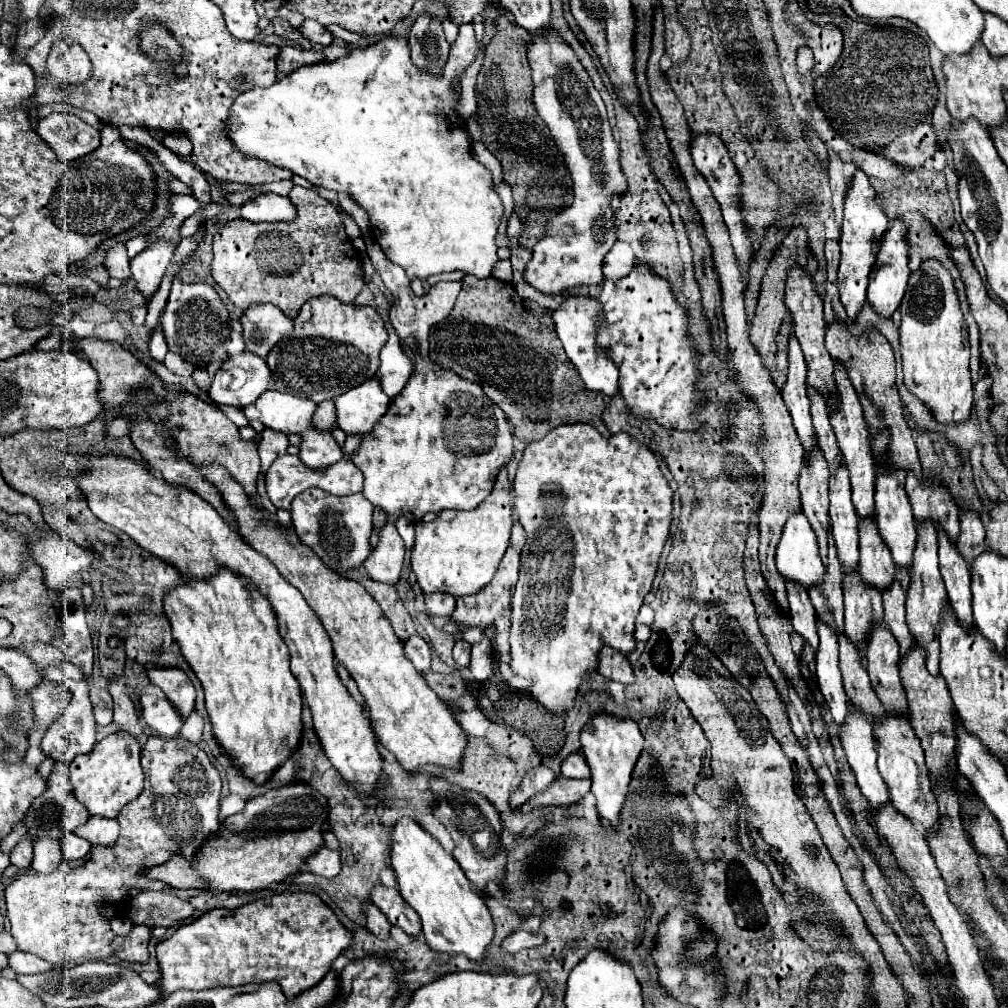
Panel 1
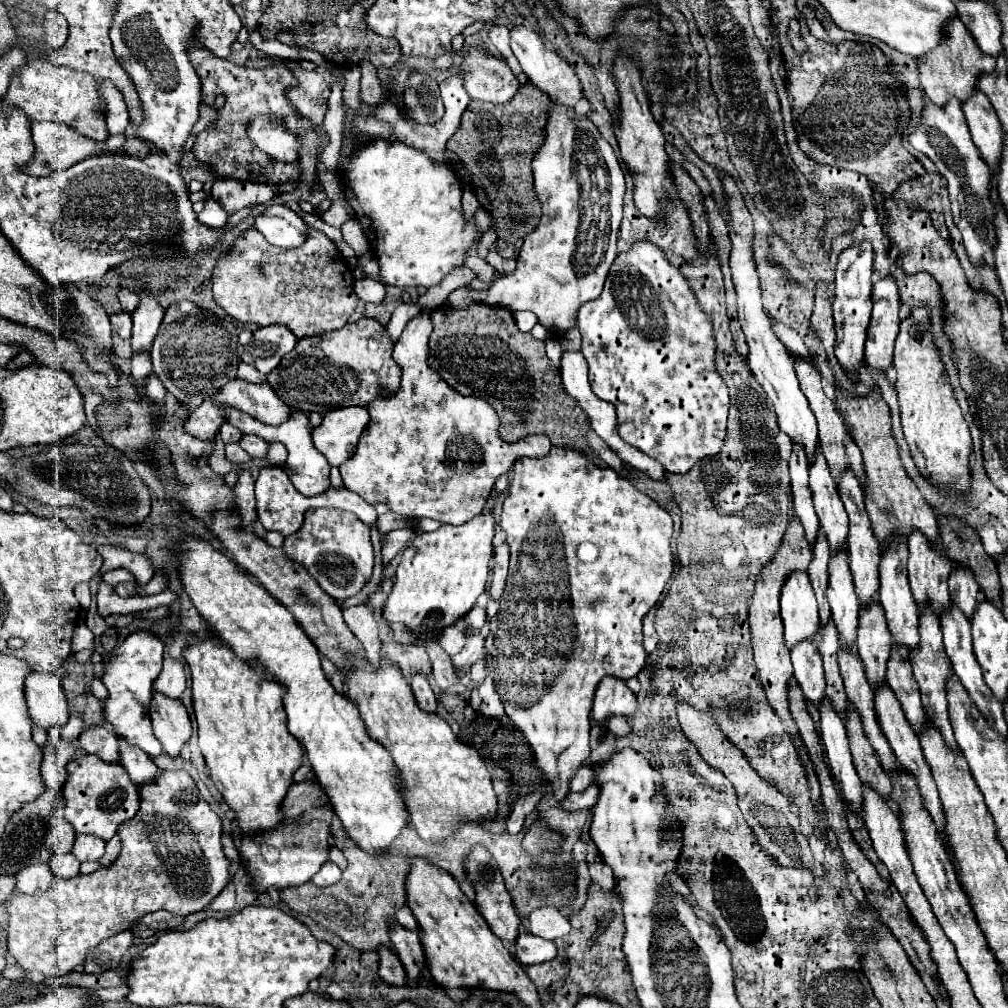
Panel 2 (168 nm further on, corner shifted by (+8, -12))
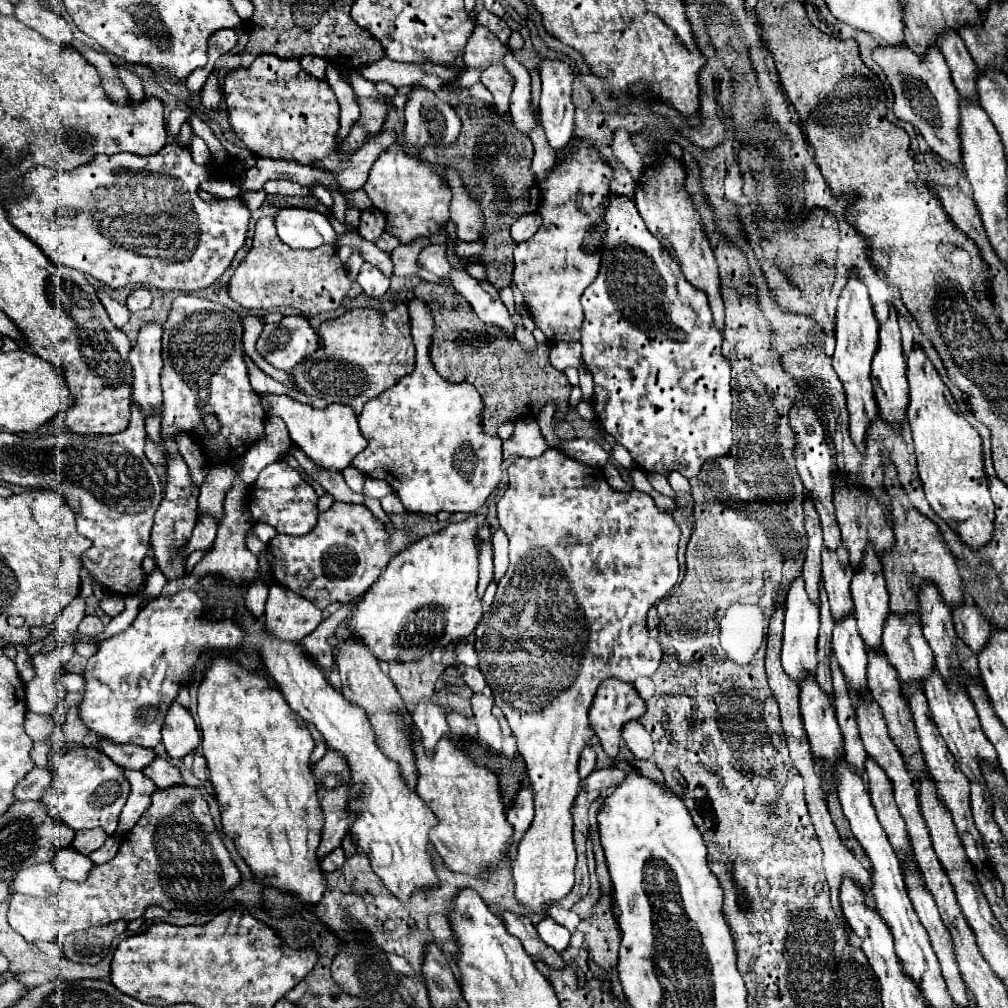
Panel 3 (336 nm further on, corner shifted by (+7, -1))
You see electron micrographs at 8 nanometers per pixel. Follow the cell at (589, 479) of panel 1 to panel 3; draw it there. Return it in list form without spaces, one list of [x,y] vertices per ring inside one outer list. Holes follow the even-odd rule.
[[[548,449],[544,455],[540,455],[536,459],[518,457],[508,467],[508,475],[510,475],[508,491],[498,501],[498,521],[500,521],[500,527],[504,529],[504,533],[508,535],[508,541],[510,541],[510,567],[498,583],[498,593],[496,593],[496,599],[494,599],[488,615],[482,617],[482,621],[476,629],[474,647],[478,651],[480,671],[484,673],[484,679],[486,679],[486,683],[490,685],[490,689],[494,693],[494,701],[502,709],[502,713],[508,719],[508,725],[510,725],[510,729],[512,729],[512,733],[518,741],[518,751],[520,751],[520,755],[526,763],[526,773],[528,773],[528,779],[530,779],[530,789],[534,793],[534,805],[536,805],[536,817],[532,821],[530,829],[524,833],[522,841],[518,843],[518,855],[512,861],[512,873],[514,873],[514,881],[516,881],[516,893],[514,895],[516,895],[518,903],[524,905],[530,913],[544,915],[542,905],[552,903],[552,901],[560,901],[574,887],[576,849],[574,849],[574,841],[572,841],[572,813],[570,813],[570,809],[574,805],[576,795],[580,793],[578,757],[580,757],[580,751],[586,747],[588,739],[594,735],[592,729],[590,729],[590,723],[588,723],[588,707],[590,707],[594,695],[596,695],[598,685],[604,679],[616,677],[620,681],[634,683],[638,677],[642,677],[642,675],[650,677],[658,669],[658,665],[662,661],[662,649],[656,643],[656,639],[650,639],[650,631],[646,627],[646,613],[652,605],[656,605],[660,599],[664,599],[668,595],[668,591],[678,581],[676,551],[678,551],[680,529],[678,529],[676,521],[672,519],[672,515],[662,513],[656,507],[656,503],[650,495],[634,491],[634,489],[630,493],[614,491],[608,485],[602,469],[578,463],[578,461],[566,457],[560,449]]]

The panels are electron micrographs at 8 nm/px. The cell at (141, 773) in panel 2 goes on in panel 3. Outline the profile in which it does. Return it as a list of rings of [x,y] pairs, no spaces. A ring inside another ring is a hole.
[[[156,759],[156,763],[152,763],[150,767],[144,769],[144,775],[150,777],[156,787],[160,789],[168,789],[168,787],[176,787],[176,785],[184,785],[184,779],[182,779],[182,773],[178,767],[170,765],[166,759]]]

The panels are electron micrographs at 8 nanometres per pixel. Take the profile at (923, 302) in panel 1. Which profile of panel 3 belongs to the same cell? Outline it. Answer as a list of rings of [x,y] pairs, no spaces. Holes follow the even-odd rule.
[[[914,349],[906,355],[906,363],[910,379],[908,423],[916,445],[918,473],[926,499],[934,513],[958,533],[960,541],[972,551],[978,551],[988,545],[994,535],[994,503],[990,499],[982,463],[982,439],[978,431],[962,417],[962,413],[958,413],[952,393],[942,383],[924,351]]]

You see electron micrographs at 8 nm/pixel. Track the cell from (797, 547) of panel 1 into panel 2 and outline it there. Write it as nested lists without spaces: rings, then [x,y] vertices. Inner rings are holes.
[[[791,572],[781,586],[781,618],[787,648],[801,640],[811,640],[819,628],[817,600],[807,572]]]

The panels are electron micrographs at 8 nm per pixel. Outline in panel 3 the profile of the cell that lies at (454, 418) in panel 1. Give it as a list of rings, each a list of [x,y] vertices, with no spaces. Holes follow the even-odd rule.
[[[420,299],[408,303],[412,317],[412,337],[416,345],[416,369],[400,379],[396,387],[386,389],[382,395],[366,403],[358,417],[360,429],[368,439],[368,447],[356,455],[352,467],[358,467],[364,475],[386,481],[400,497],[402,505],[410,513],[476,513],[484,507],[490,493],[502,479],[502,441],[482,431],[480,415],[484,409],[482,397],[468,383],[448,383],[432,367],[428,347],[432,339],[432,311]]]

